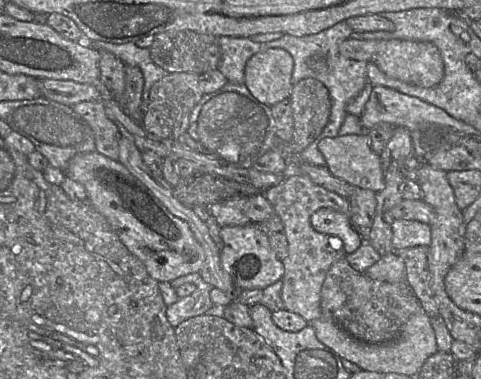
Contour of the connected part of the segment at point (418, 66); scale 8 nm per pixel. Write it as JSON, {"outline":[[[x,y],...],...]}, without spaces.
{"outline":[[[358,40],[342,41],[338,50],[347,59],[375,64],[388,77],[423,88],[438,85],[444,76],[444,63],[439,49],[430,42],[410,40]]]}

